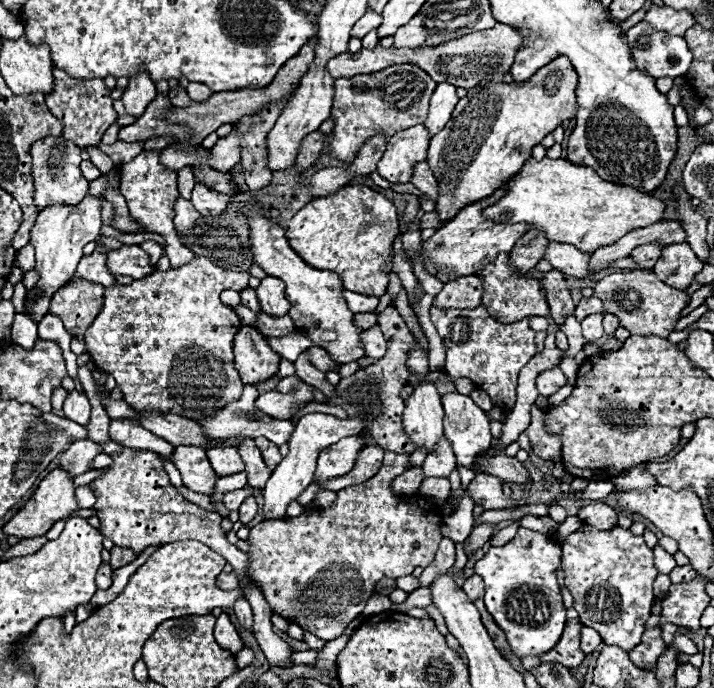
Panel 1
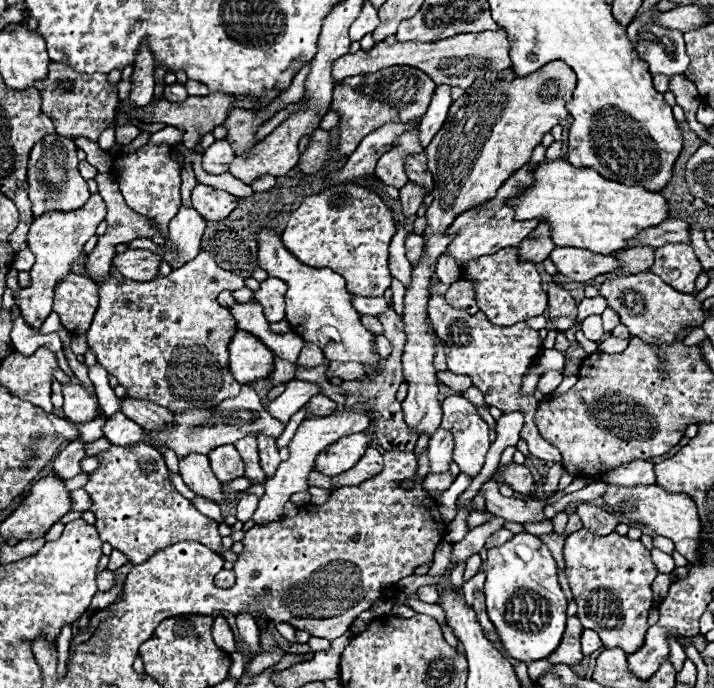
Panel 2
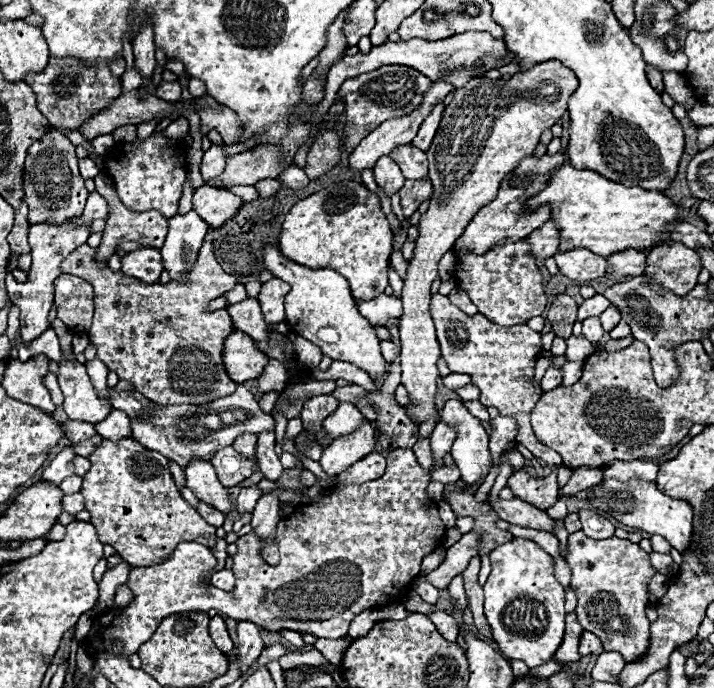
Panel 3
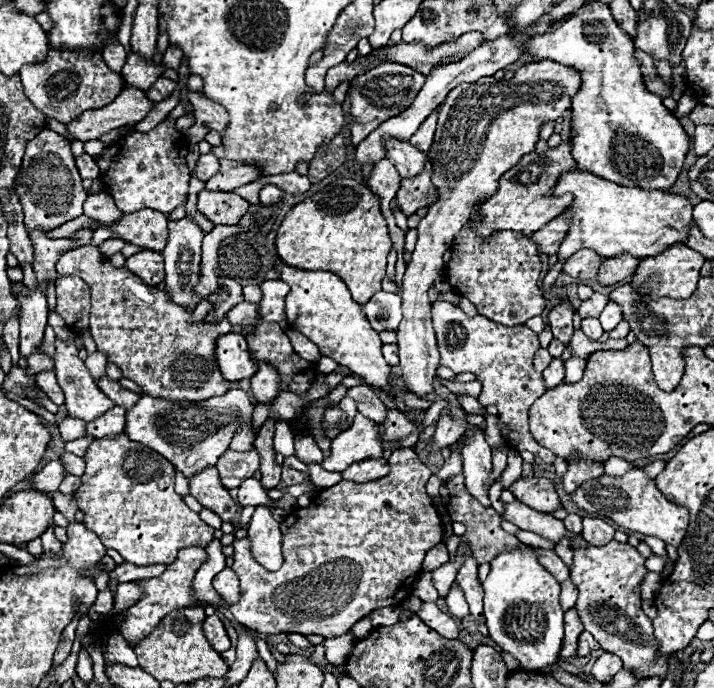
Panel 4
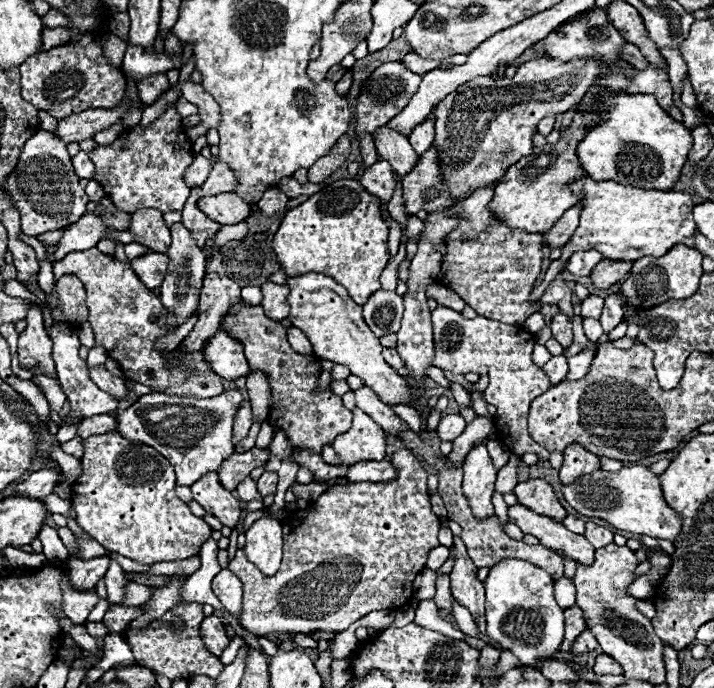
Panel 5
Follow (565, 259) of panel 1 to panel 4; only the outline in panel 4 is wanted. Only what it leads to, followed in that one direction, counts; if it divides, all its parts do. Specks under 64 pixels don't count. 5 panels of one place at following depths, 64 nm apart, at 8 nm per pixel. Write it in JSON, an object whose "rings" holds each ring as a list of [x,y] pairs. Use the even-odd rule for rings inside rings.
{"rings":[[[578,250],[570,258],[566,258],[562,272],[576,280],[592,280],[600,270],[602,260],[604,258],[598,256],[594,250]]]}

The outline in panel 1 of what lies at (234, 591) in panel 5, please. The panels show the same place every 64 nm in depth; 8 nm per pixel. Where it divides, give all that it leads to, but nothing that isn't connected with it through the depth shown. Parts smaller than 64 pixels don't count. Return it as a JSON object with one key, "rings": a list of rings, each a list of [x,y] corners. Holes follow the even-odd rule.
{"rings":[[[222,572],[218,578],[216,578],[216,586],[220,590],[236,590],[240,586],[238,578],[234,572]]]}

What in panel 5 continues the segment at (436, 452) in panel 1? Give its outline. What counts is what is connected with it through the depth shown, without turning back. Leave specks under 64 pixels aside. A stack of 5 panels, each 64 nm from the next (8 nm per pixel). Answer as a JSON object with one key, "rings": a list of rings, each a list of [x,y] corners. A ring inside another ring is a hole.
{"rings":[[[448,414],[440,420],[436,434],[442,442],[452,442],[464,432],[464,428],[466,428],[466,420],[460,414]]]}

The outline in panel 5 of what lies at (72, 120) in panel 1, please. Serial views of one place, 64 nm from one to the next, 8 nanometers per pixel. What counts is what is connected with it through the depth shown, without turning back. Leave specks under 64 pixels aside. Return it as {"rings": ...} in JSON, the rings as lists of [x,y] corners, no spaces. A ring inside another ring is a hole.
{"rings":[[[84,36],[78,42],[34,54],[20,66],[20,72],[22,98],[38,110],[48,110],[48,114],[58,120],[88,108],[114,108],[122,100],[126,88],[126,76],[104,60],[100,40],[94,36]]]}

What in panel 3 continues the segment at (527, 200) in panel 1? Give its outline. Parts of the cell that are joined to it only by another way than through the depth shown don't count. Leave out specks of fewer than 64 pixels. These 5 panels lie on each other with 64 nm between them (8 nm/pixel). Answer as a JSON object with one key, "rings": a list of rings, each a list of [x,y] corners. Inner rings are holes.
{"rings":[[[570,164],[560,166],[558,170],[554,170],[554,174],[550,174],[542,192],[538,192],[536,196],[532,196],[526,202],[526,210],[534,212],[534,210],[538,210],[538,206],[546,206],[546,204],[552,208],[550,218],[560,226],[560,250],[588,248],[588,250],[594,250],[594,254],[600,254],[606,258],[616,252],[630,250],[630,248],[652,250],[652,248],[660,246],[658,242],[666,244],[670,238],[672,224],[680,222],[684,218],[678,212],[678,206],[658,190],[644,190],[640,186],[628,188],[624,184],[612,182],[612,180],[596,174],[594,170],[576,170]]]}

